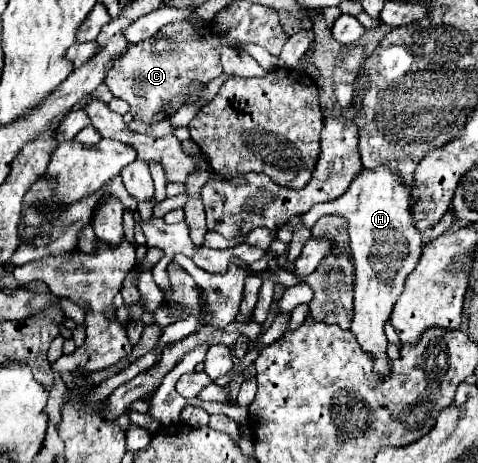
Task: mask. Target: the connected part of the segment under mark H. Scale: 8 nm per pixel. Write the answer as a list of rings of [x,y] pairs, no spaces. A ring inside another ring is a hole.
[[[388,165],[374,169],[362,169],[362,173],[352,181],[348,191],[330,203],[314,205],[308,213],[298,219],[298,225],[312,229],[314,223],[324,213],[340,213],[348,221],[350,247],[356,267],[356,289],[354,289],[354,321],[350,331],[356,335],[362,351],[374,357],[374,373],[386,377],[390,373],[390,359],[386,355],[388,339],[384,333],[384,323],[388,321],[396,299],[402,293],[402,277],[398,273],[398,263],[394,255],[404,255],[404,281],[416,269],[422,255],[422,237],[414,227],[414,217],[410,213],[410,191],[402,185],[400,175]]]

